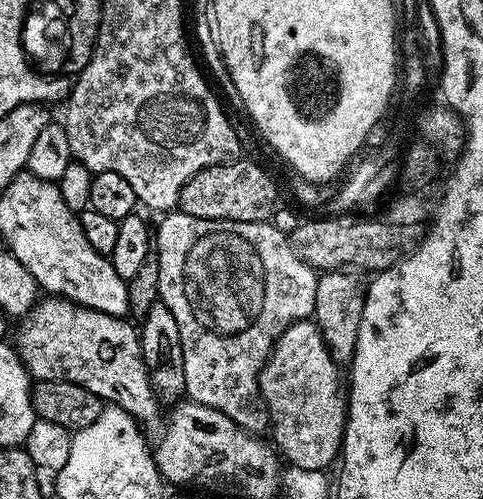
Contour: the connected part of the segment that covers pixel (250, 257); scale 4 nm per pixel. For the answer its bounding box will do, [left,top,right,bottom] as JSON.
[156,211,319,435]

